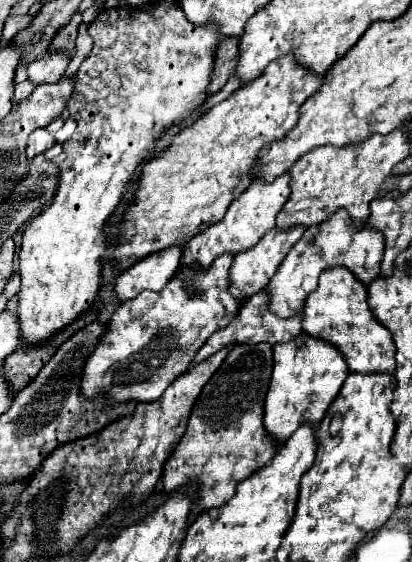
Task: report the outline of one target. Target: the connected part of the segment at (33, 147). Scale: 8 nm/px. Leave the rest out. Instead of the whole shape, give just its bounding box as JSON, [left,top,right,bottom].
[27,129,55,159]

